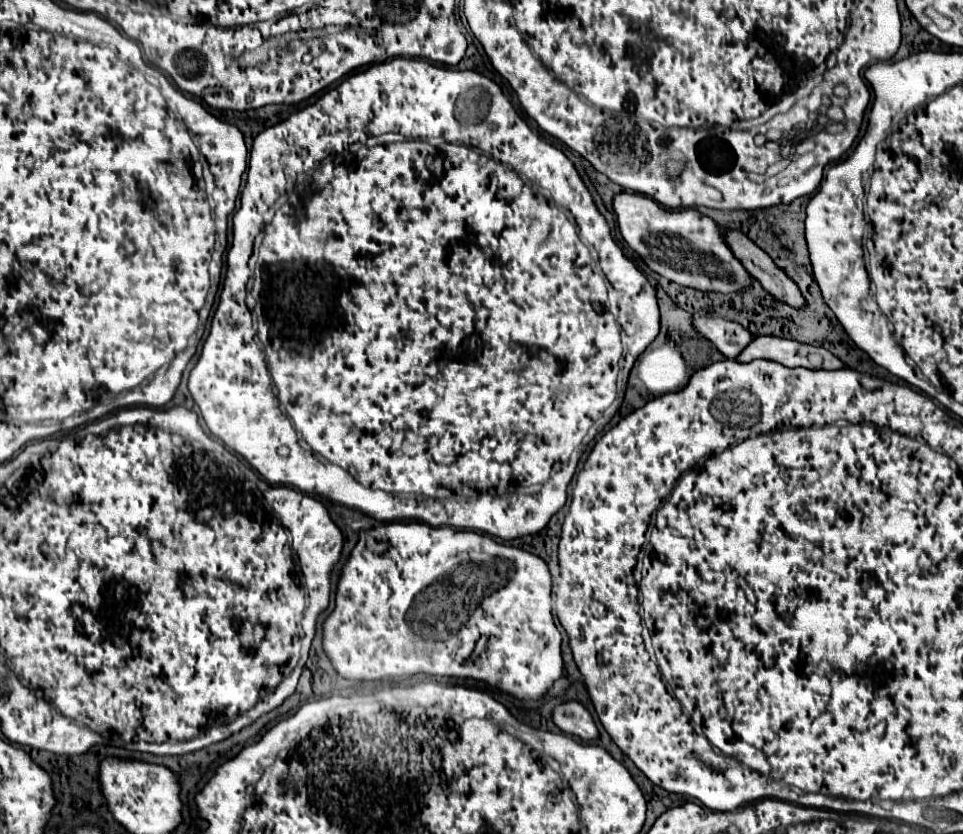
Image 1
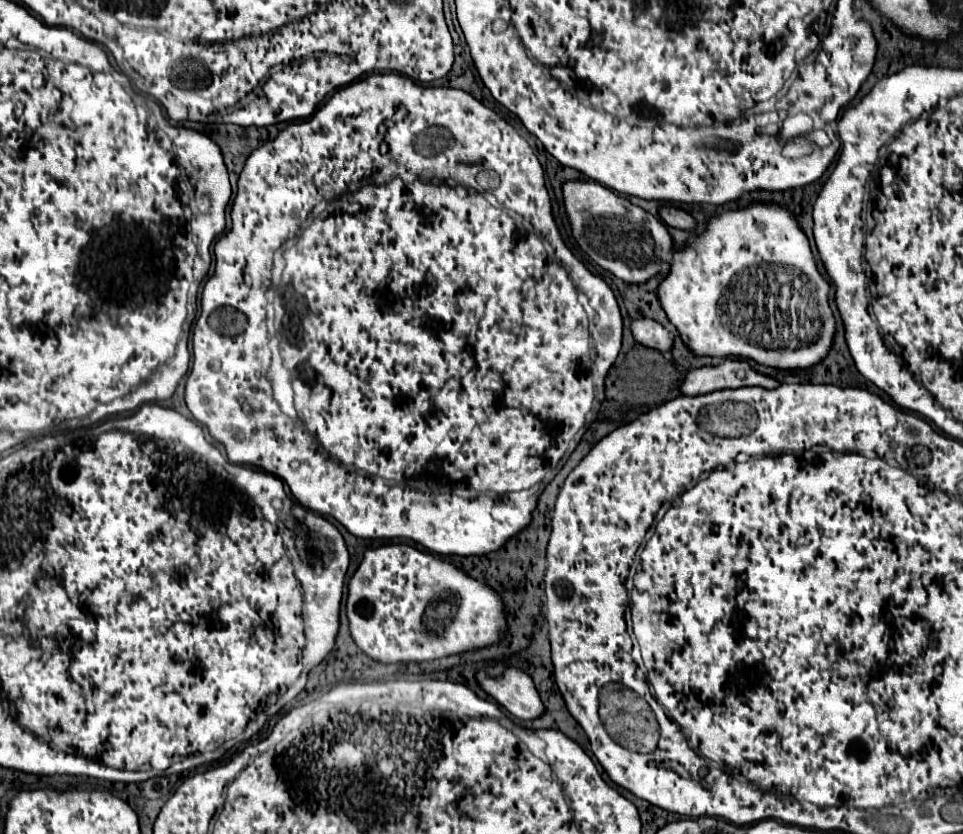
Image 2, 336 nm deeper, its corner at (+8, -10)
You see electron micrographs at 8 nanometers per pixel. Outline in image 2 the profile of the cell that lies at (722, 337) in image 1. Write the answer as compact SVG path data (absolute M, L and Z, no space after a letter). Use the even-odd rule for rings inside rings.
M636 319L636 321L632 321L630 331L632 331L632 337L636 339L636 343L640 343L644 347L652 347L652 349L658 349L662 353L672 349L670 331L666 331L654 319Z

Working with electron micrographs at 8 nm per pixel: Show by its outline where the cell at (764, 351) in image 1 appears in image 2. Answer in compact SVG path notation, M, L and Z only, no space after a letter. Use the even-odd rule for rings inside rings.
M726 359L722 365L700 367L690 371L680 385L680 393L686 397L694 397L720 389L738 389L738 387L772 389L776 385L778 385L776 379L756 373L746 361Z

